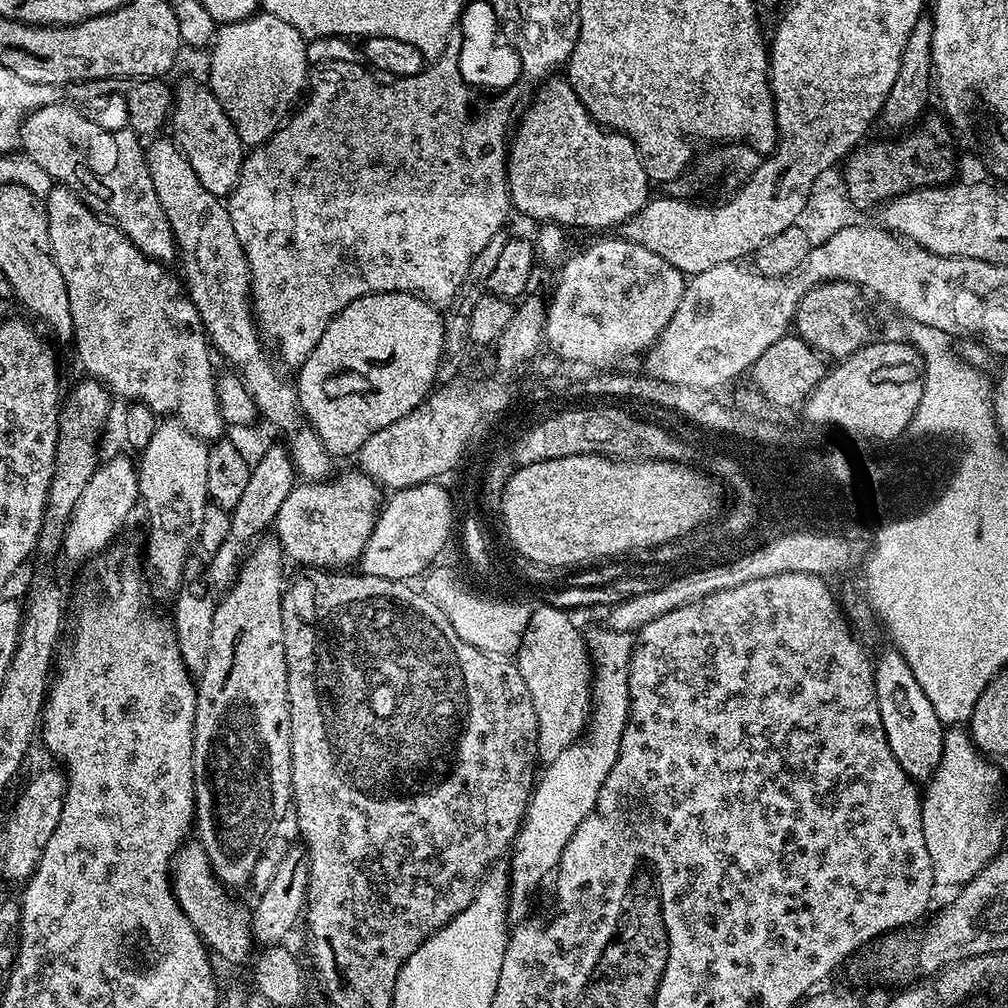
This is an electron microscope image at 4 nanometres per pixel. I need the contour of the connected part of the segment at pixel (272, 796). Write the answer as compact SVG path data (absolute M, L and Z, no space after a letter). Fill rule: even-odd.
M265 534L252 545L240 565L236 580L215 605L209 658L196 689L192 739L192 765L196 779L194 832L206 850L216 879L229 889L240 888L251 878L272 831L293 807L290 706L282 638L282 598L286 587L284 564L284 547L275 535Z

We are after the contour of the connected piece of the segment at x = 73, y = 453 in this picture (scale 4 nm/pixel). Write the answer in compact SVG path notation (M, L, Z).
M93 378L83 379L73 386L72 393L69 396L67 393L66 403L60 409L60 437L56 447L56 465L54 466L54 474L52 475L50 490L48 491L48 501L44 511L42 530L38 534L38 542L36 543L34 553L35 559L40 559L44 564L50 563L55 556L59 557L61 555L64 547L64 535L72 518L72 511L75 510L78 498L82 498L82 490L86 490L86 482L90 482L90 478L97 470L96 443L100 440L100 431L103 430L104 423L108 420L108 411L111 410L112 403L114 403L108 389L100 381Z

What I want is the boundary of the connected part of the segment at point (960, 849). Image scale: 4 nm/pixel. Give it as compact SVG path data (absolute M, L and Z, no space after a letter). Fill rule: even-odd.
M958 726L949 727L944 734L942 756L935 774L927 781L922 799L923 833L930 866L933 867L937 887L961 887L973 879L1003 847L1002 826L993 816L994 800L1000 786L1000 772L972 742L969 733Z

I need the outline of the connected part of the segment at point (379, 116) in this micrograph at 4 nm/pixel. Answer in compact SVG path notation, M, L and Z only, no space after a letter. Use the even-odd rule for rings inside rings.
M340 60L337 64L326 65L317 76L315 73L307 93L308 101L307 96L303 101L304 109L296 117L293 115L267 142L255 145L245 155L236 188L226 200L230 222L234 222L234 234L238 234L238 242L242 242L252 275L252 311L256 314L256 323L261 333L280 347L281 358L293 366L304 364L318 346L322 334L326 334L326 326L330 326L333 318L346 310L350 302L363 296L375 292L409 292L441 310L447 309L459 297L474 258L485 249L490 238L501 232L508 220L508 212L513 211L508 193L505 129L501 127L492 134L480 134L479 128L468 124L464 88L460 88L456 80L444 80L444 68L429 63L416 76L401 76L388 82L392 84L379 84L375 80L377 77L363 63L360 64Z

